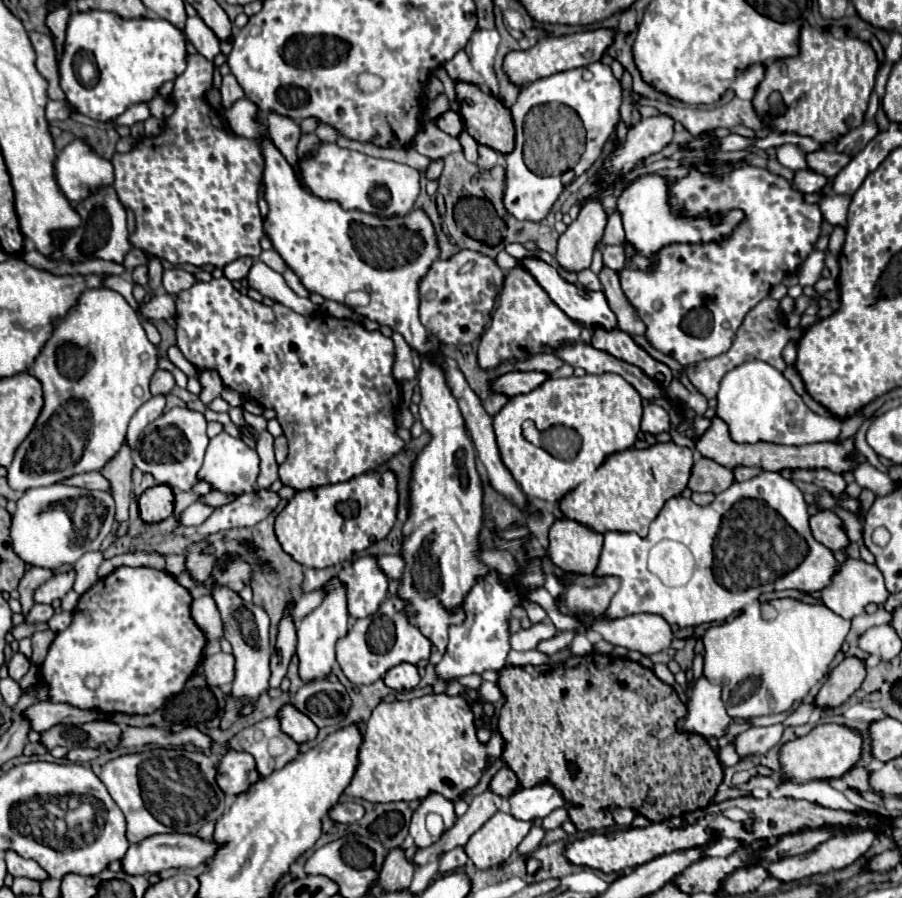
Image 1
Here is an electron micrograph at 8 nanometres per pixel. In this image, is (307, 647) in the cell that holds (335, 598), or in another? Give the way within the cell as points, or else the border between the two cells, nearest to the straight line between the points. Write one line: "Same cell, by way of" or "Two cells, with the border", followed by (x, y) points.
Same cell, by way of (315, 616)

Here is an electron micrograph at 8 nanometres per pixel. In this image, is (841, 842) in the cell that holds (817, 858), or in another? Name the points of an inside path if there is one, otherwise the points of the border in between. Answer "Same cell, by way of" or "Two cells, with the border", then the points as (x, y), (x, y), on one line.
Same cell, by way of (830, 855)

